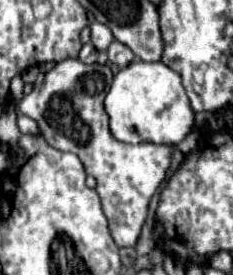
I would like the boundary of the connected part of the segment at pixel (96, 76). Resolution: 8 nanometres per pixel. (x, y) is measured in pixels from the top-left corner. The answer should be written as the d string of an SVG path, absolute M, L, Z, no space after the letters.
M65 59L47 71L43 83L35 85L35 89L19 101L17 111L39 123L41 135L51 147L75 153L81 159L87 175L93 175L97 181L95 191L99 193L103 213L109 219L113 241L119 247L133 247L147 219L149 201L165 181L173 149L177 147L183 153L191 153L197 149L199 133L189 133L179 145L127 145L117 141L109 131L109 117L103 109L103 99L109 93L111 81L113 73L109 65L85 65L79 59Z

